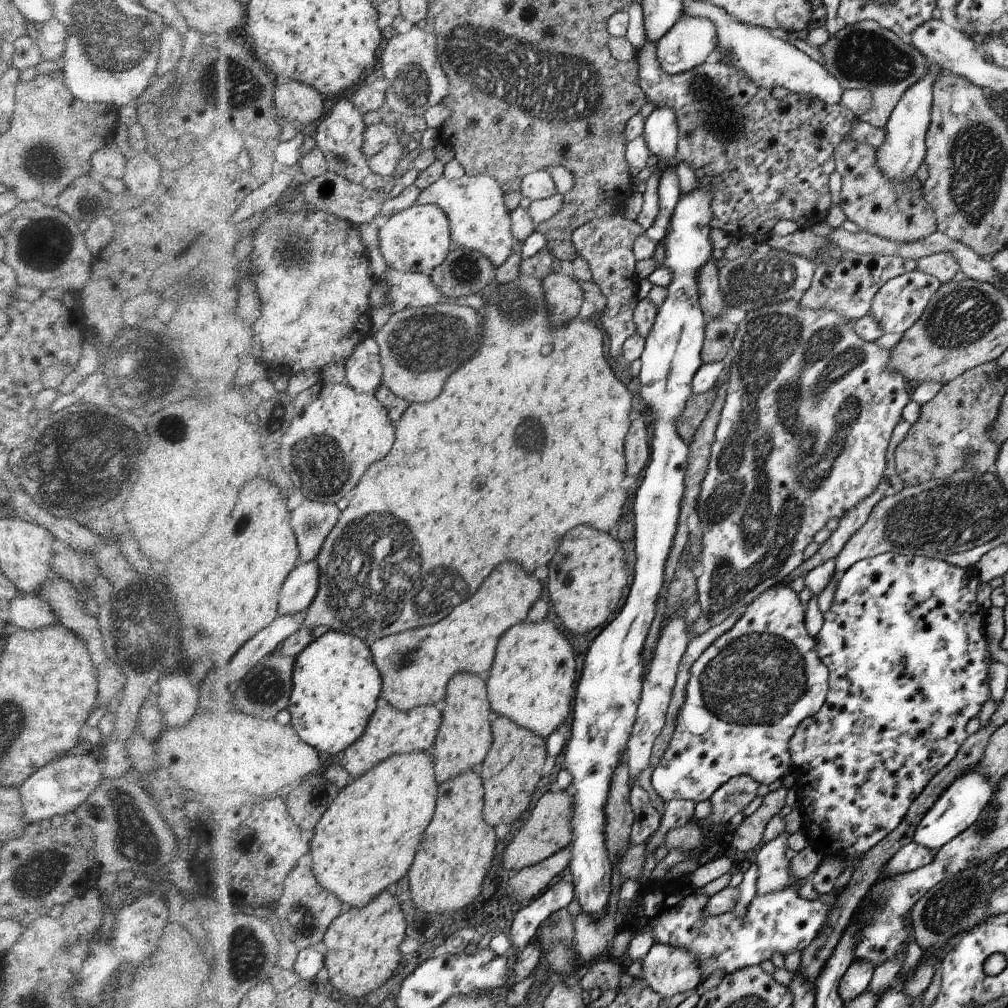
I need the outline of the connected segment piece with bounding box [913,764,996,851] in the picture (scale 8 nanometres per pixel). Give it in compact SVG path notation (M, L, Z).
M976 764L974 768L970 768L968 772L958 776L954 783L946 788L946 792L944 792L936 804L928 810L926 816L922 818L918 828L916 828L913 842L928 848L928 850L940 850L940 848L950 843L950 840L954 840L956 836L961 835L962 832L974 825L974 822L977 822L995 793L996 791L993 789L990 778Z

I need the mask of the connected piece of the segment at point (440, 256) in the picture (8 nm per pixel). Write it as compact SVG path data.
M419 204L394 215L381 224L381 252L388 266L403 272L431 274L440 264L446 263L454 248L450 216L440 204Z

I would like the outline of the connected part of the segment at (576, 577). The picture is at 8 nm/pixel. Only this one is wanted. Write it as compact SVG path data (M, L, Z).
M590 526L574 528L558 552L558 560L550 564L547 600L554 606L554 614L562 626L573 634L588 634L604 626L616 612L622 592L628 586L628 574L624 568L624 552L616 538L606 532L598 532Z

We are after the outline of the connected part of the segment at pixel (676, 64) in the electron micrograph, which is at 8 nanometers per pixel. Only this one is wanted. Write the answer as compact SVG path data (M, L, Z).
M683 16L658 40L657 56L661 62L662 69L670 75L689 72L692 68L697 68L705 63L706 58L717 50L718 30L712 24L710 18L698 16Z

